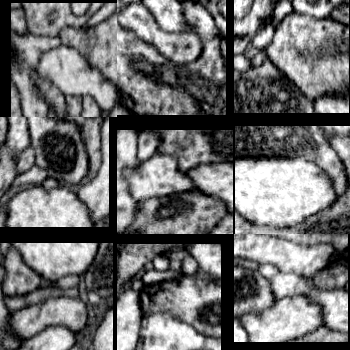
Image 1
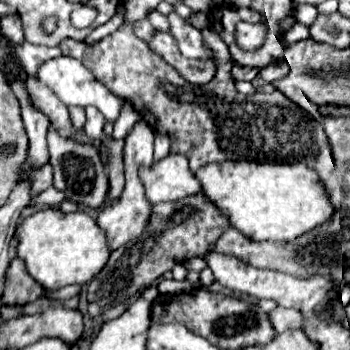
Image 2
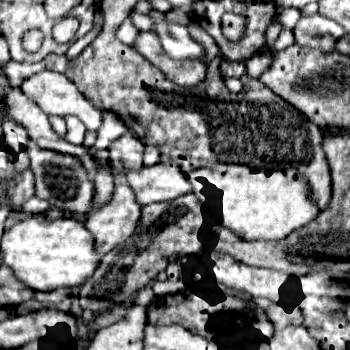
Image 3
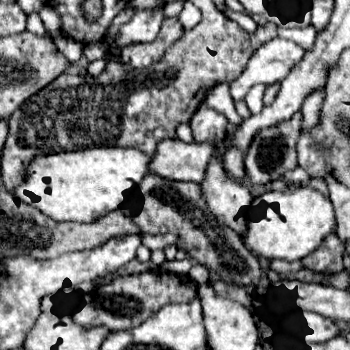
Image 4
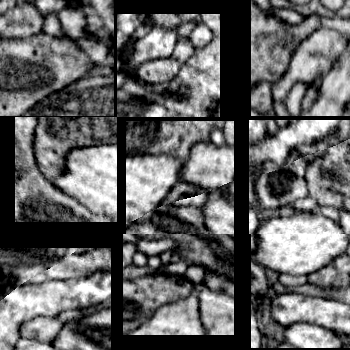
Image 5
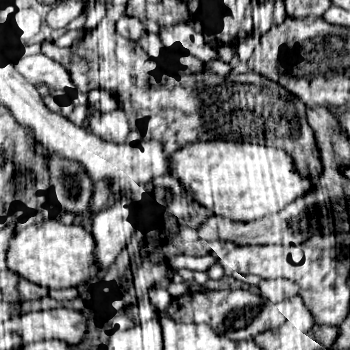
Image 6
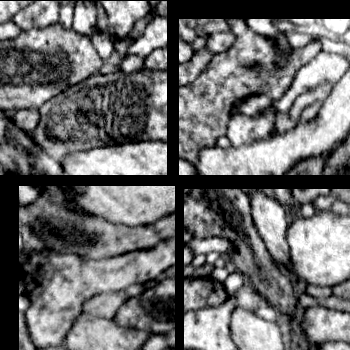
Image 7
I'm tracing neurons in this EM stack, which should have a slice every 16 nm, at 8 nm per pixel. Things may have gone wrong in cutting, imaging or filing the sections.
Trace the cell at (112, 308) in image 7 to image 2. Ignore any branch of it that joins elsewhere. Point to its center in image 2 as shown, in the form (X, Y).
(282, 318)

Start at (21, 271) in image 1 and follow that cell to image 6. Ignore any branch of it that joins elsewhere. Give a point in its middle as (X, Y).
(16, 290)

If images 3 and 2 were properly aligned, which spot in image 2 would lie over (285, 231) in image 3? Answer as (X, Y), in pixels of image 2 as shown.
(296, 231)

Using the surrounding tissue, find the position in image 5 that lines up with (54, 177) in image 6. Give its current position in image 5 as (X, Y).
(297, 176)

